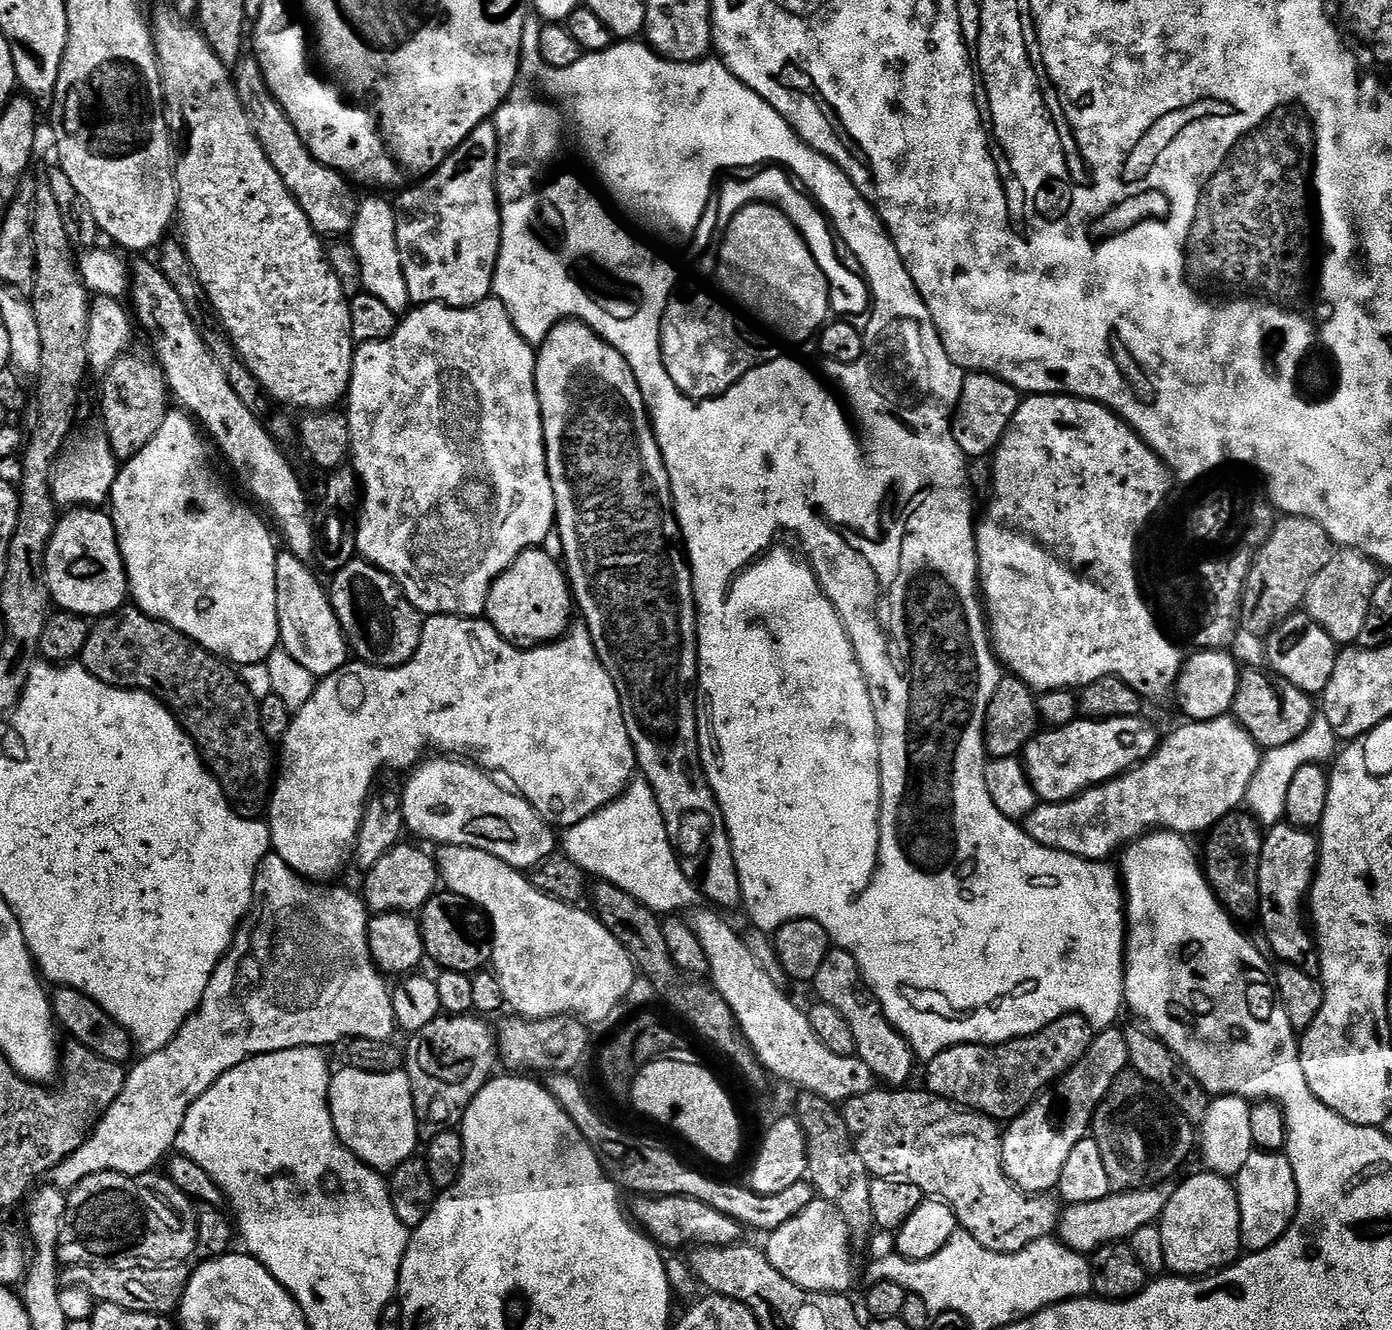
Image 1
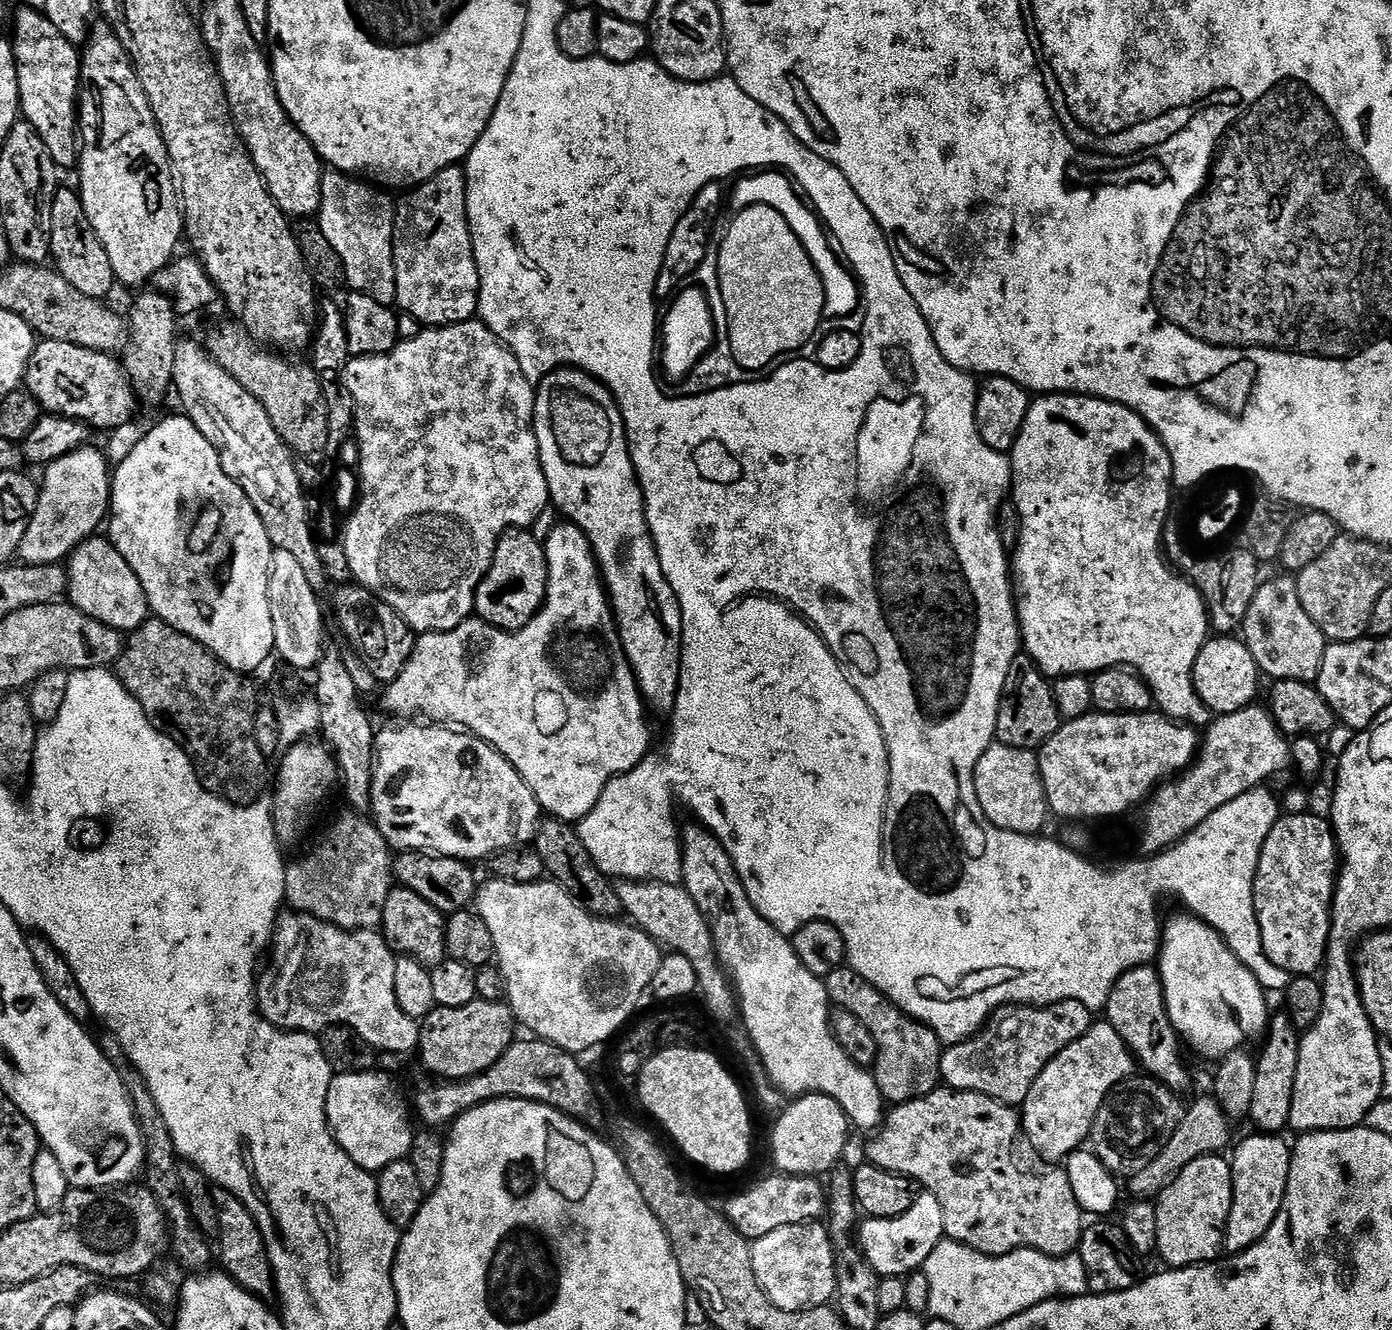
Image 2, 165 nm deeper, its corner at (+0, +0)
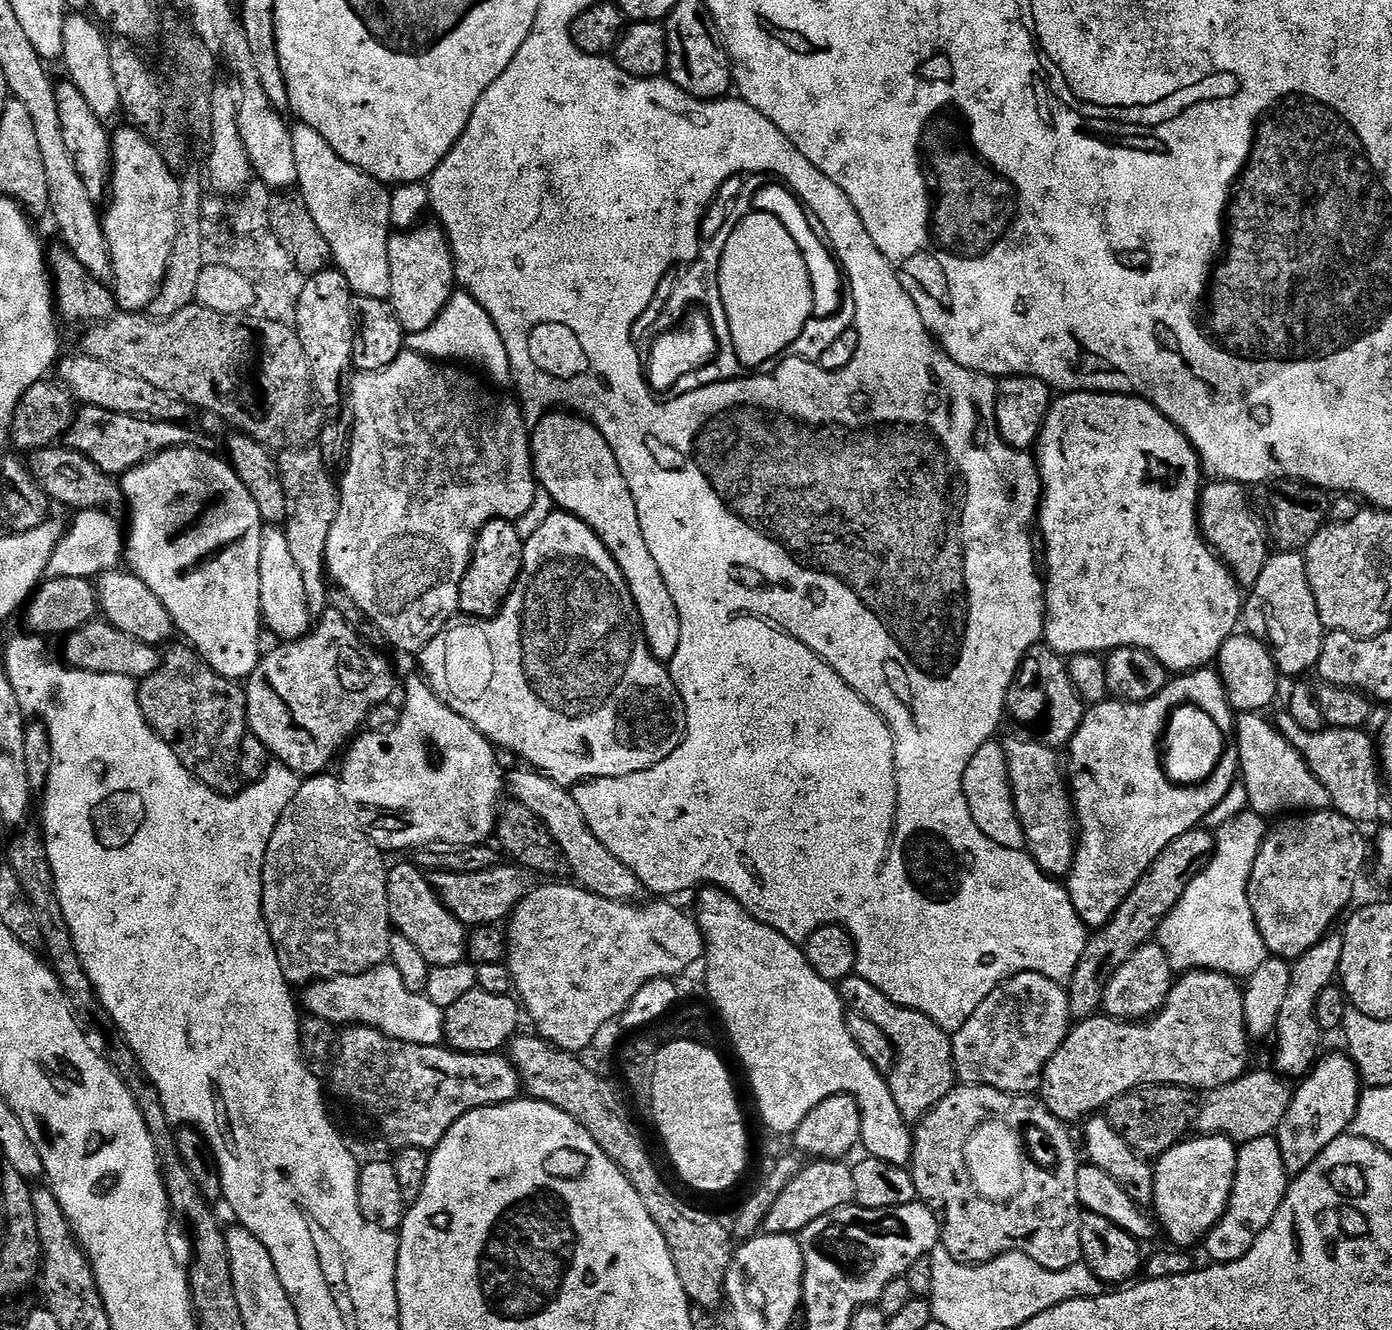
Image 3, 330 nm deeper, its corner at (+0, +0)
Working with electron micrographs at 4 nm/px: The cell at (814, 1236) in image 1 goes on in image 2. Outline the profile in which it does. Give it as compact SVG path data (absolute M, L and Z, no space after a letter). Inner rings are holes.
M820 1222L782 1226L766 1238L751 1241L752 1269L768 1301L787 1312L827 1305L836 1294L836 1250Z

